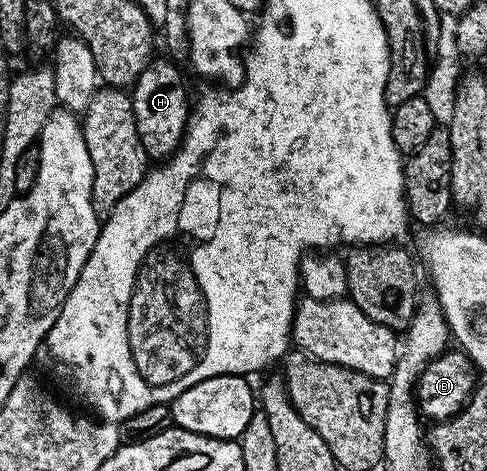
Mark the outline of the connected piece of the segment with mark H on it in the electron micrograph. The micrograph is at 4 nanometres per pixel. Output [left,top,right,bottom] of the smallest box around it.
[130,57,189,160]

